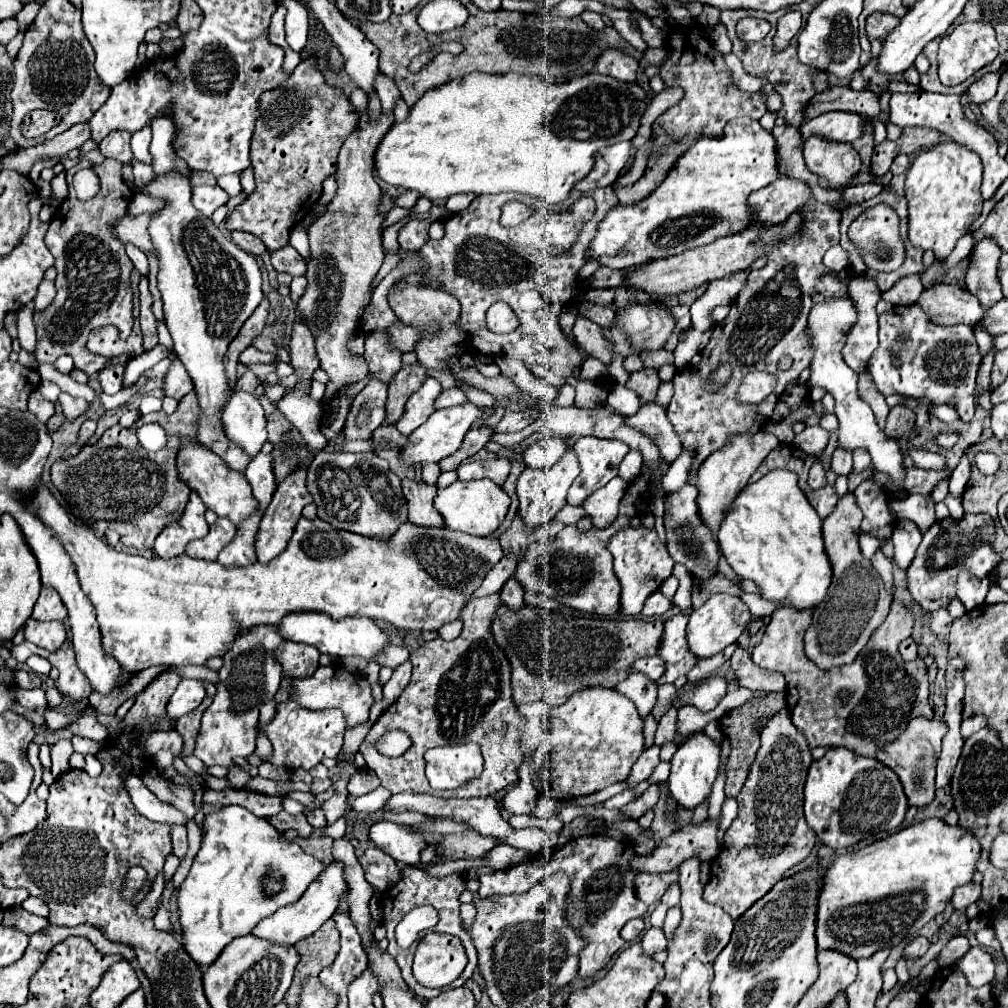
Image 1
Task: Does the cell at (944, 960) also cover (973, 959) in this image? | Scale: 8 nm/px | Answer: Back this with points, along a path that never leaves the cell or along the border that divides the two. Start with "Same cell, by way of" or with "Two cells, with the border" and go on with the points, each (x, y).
Two cells, with the border (952, 966), (952, 964), (956, 960), (959, 960), (968, 950), (970, 950), (970, 948), (972, 948), (972, 946)

